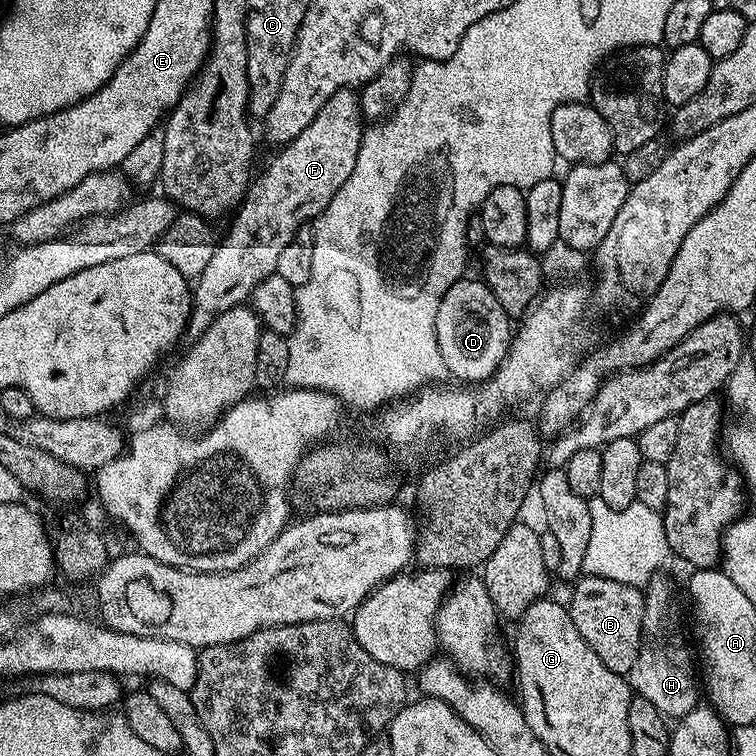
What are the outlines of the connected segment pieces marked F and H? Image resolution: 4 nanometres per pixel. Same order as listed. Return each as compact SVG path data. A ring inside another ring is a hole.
M339 88L330 102L318 110L314 122L298 138L283 145L268 169L251 181L231 217L228 233L217 243L206 270L195 281L186 329L189 337L203 334L218 314L241 307L258 284L275 273L278 257L290 246L298 229L315 221L330 206L330 198L338 194L342 182L350 178L365 131L359 95L353 89Z
M657 574L648 581L643 594L642 638L638 662L634 662L626 679L632 685L633 693L646 698L646 702L651 702L653 706L658 706L663 716L679 718L690 714L690 710L701 703L702 688L698 683L698 668L694 663L693 649L692 652L688 649L688 640L684 637L683 626L680 625L680 604L676 601L676 588L664 574Z

